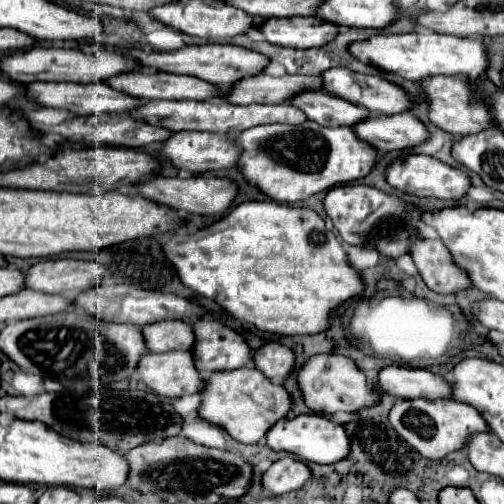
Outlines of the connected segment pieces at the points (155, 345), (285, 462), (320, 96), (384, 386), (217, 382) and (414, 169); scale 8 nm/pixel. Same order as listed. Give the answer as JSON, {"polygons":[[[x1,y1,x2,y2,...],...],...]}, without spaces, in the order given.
{"polygons":[[[161,320,141,328,149,352,191,350,195,342,193,326,183,320]],[[289,456,271,464,271,468,263,474,263,486,273,494,285,494,303,488,311,476,313,474,307,464]],[[311,90,311,94,301,94,299,98,291,98,291,104,299,106,309,120,331,128,355,126,369,118,369,112,363,106,317,90]],[[395,364,387,366,379,374,379,384,383,392,405,400,453,398,453,384,425,368,407,368]],[[245,366,229,372,213,372,205,382,205,390,201,390,201,398,201,418,225,428,231,438,243,444,265,442,267,430,275,422,287,418,293,408,293,398,285,386,273,384,255,366]],[[409,154,409,156,405,156,405,160,395,160,387,168,387,182,405,194,419,196,419,198,431,196,431,198,439,198,439,200,461,200,471,186,469,174,465,174,459,168,451,168,451,166,439,162,437,158,423,156,423,154]]]}

